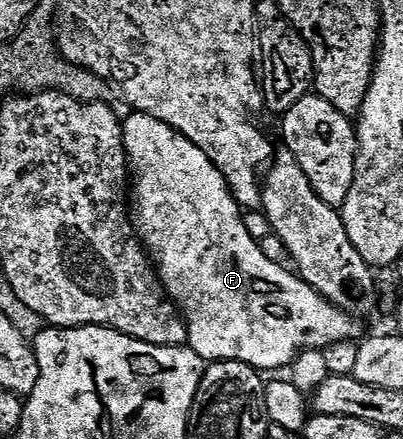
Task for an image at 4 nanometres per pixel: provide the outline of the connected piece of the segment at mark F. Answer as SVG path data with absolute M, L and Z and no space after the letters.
M131 112L129 116L130 118L127 116L122 122L122 138L128 158L128 173L132 178L132 201L133 204L134 201L138 204L138 213L136 209L136 232L151 262L156 266L156 272L162 281L163 287L166 288L167 295L178 306L185 320L186 330L190 336L189 348L194 349L196 355L202 357L203 362L239 361L259 371L282 368L282 370L285 370L293 365L299 353L305 353L308 349L321 351L327 349L329 345L335 345L341 341L353 341L359 336L357 334L359 322L355 318L351 317L349 313L340 311L332 303L328 303L328 299L319 295L307 281L303 281L298 276L297 272L291 271L289 268L286 270L284 266L277 265L262 250L265 248L259 242L254 241L252 235L248 235L243 210L230 193L228 183L222 178L220 171L216 171L212 159L208 159L208 155L204 155L204 151L200 151L200 147L196 147L191 141L184 139L184 135L180 135L175 129L168 127L168 123L160 123L160 119L152 119L152 115Z

